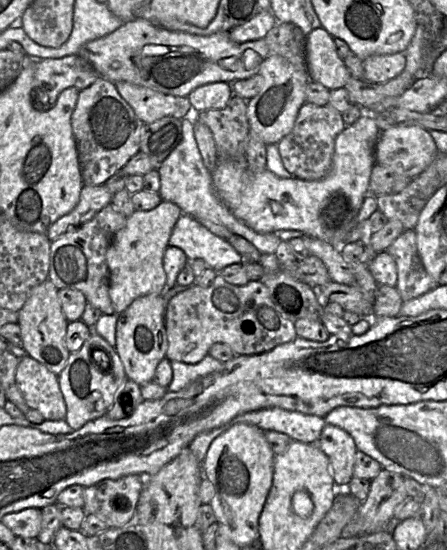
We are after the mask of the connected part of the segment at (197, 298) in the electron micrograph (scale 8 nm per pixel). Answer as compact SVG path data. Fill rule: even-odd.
M217 274L213 283L206 288L193 284L173 296L166 304L165 331L168 348L166 358L188 364L200 362L215 343L227 344L236 355L254 355L272 350L278 345L290 342L297 337L294 322L287 319L272 301L267 287L259 281L249 281L246 285L236 286L226 282Z

